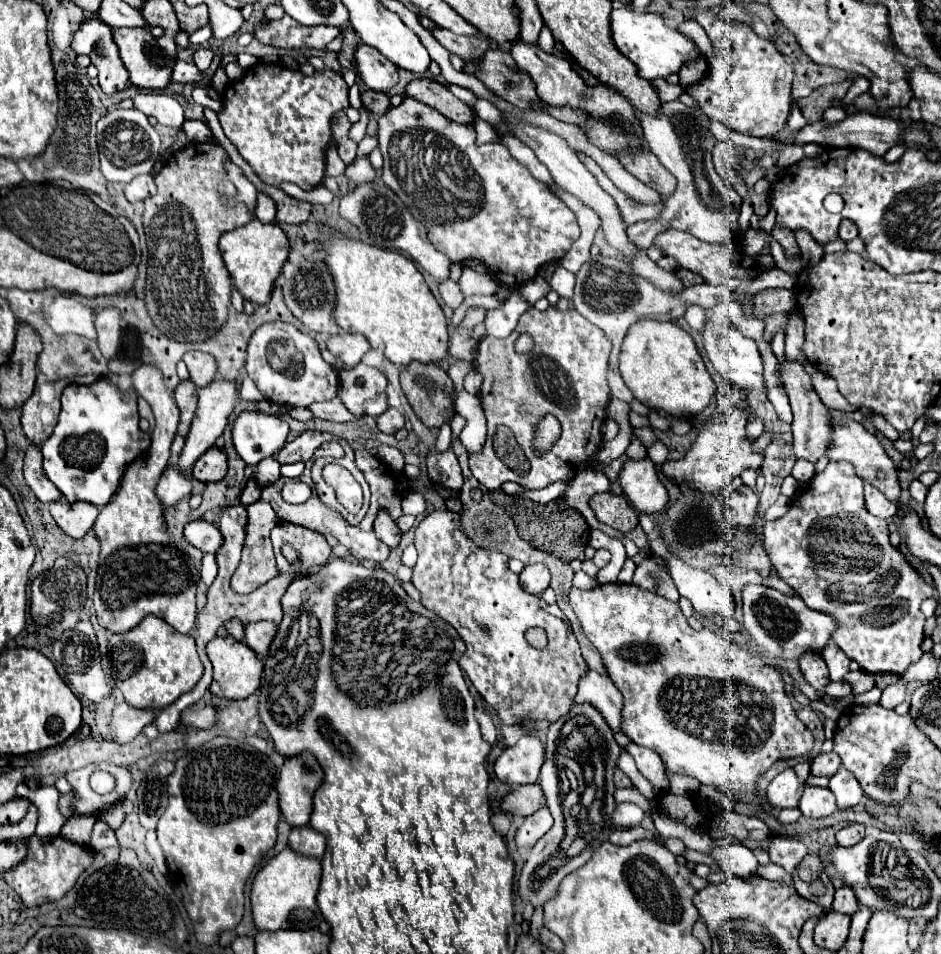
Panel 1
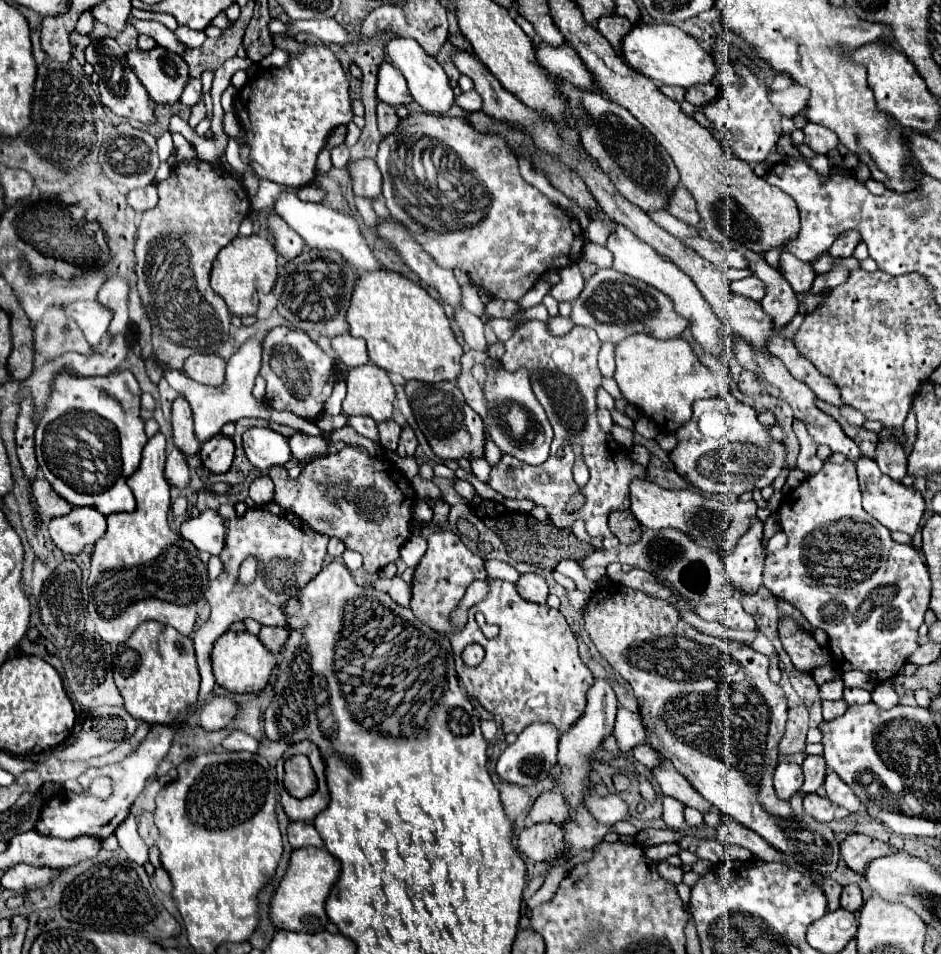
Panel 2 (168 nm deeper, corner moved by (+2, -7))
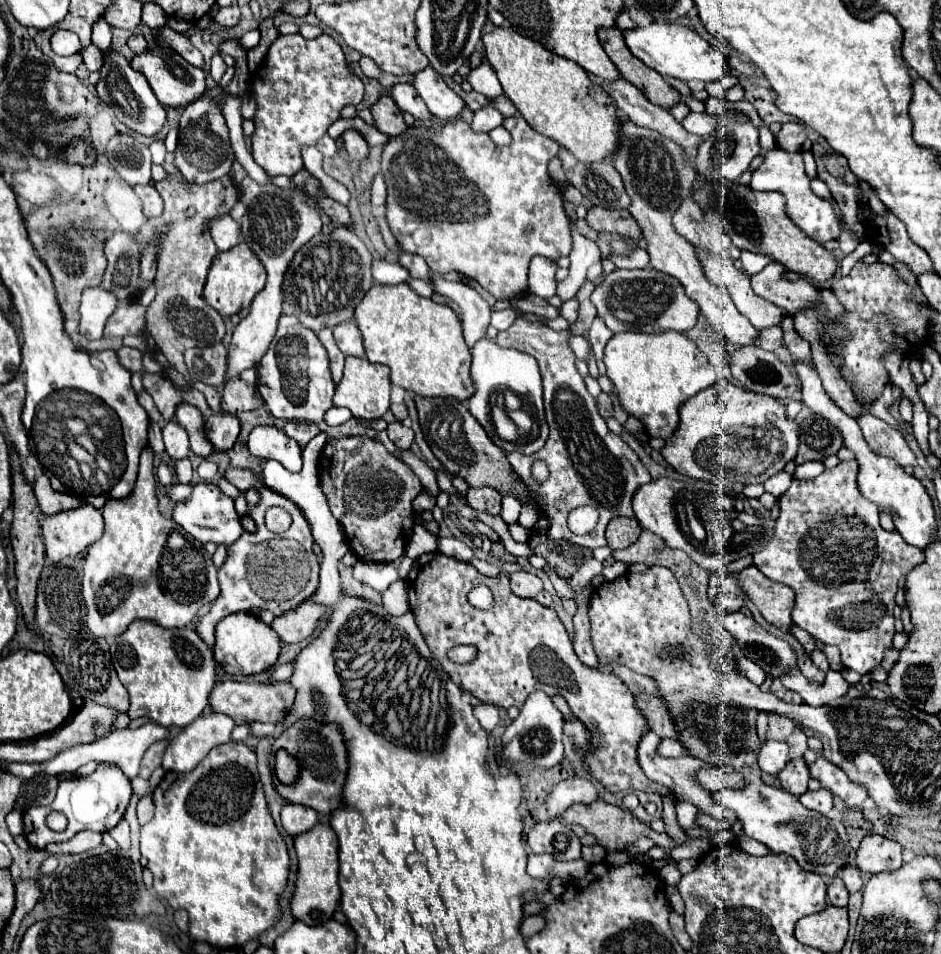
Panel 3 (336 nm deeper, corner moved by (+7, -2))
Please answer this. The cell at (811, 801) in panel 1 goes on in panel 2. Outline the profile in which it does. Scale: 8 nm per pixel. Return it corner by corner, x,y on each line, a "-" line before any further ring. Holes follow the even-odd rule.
804,794
804,812
812,816
818,822
832,822
836,814
836,806
826,798
818,794

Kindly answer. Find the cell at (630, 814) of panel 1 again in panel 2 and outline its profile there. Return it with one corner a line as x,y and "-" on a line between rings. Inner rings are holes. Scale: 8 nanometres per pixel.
590,792
590,796
586,796
586,806
588,810
594,814
594,818
604,824
604,826
614,826
616,822
622,822
626,818
630,818
630,810
628,804
616,796
610,794
606,798
600,798
596,792
-
592,796
592,798
590,798

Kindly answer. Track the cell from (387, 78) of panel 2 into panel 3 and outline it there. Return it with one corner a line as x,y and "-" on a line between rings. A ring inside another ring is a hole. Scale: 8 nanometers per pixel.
401,83
393,85
391,97
401,107
401,111
411,113
415,119
419,119
419,121
431,121
433,119
431,111
423,103
423,99
417,95
417,91
415,91
413,85
409,85
409,83
405,83
405,85
401,85

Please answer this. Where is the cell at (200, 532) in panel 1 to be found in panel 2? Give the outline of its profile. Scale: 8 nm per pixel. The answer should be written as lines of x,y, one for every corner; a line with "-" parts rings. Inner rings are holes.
206,510
196,518
190,518
180,528
182,538
192,542
198,550
218,556
224,548
224,520
216,510

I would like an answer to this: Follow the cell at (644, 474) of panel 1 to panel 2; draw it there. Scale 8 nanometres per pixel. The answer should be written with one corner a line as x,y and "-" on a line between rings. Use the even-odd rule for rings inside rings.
636,478
630,482
630,512
644,528
678,528
700,546
712,546
720,556
726,556
740,532
726,532
728,538
722,540
726,526
736,524
738,528
746,526
746,520
756,514
756,502
750,504
724,504
720,500
702,498
690,490
664,490
648,478

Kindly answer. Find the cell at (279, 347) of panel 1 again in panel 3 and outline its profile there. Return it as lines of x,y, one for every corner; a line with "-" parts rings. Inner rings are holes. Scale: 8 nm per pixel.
281,315
279,329
267,353
259,361
259,393
271,415
285,421
321,423
329,407
333,407
335,383
331,381
329,357
313,331
303,327
295,315

